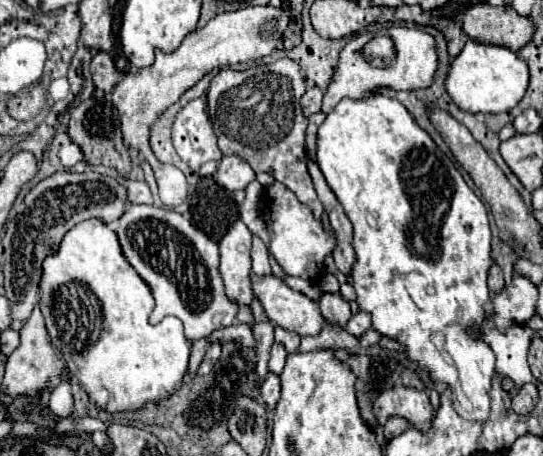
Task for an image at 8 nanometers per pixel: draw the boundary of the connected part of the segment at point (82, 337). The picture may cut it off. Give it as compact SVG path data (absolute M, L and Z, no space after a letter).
M98 219L82 221L64 235L58 253L44 261L40 291L42 297L38 303L52 343L68 363L70 377L86 391L92 403L108 413L120 413L144 409L146 403L158 405L174 395L188 373L190 345L184 337L183 324L172 316L165 317L157 325L148 323L154 297L122 255L118 237L106 223Z

